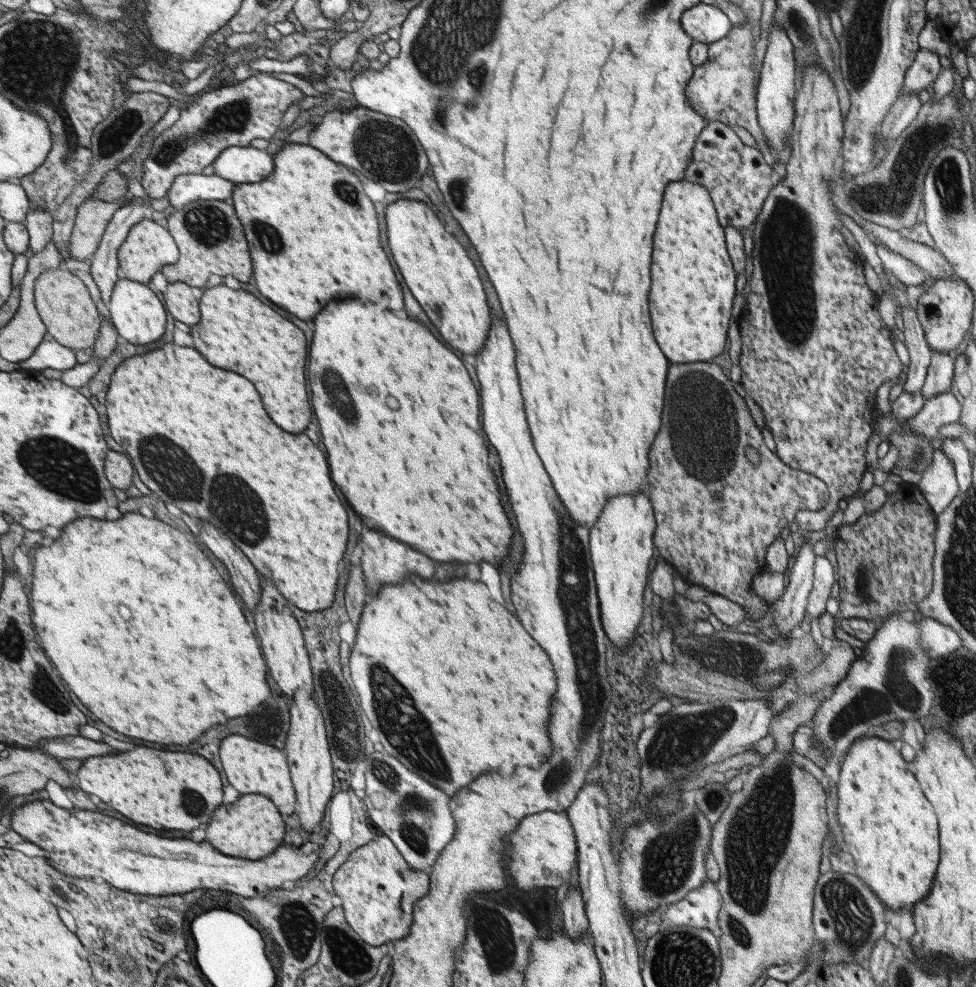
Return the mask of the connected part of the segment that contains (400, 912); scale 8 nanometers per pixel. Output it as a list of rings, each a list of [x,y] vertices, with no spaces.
[[[375,836],[367,844],[349,853],[349,859],[333,877],[338,896],[342,898],[343,908],[351,927],[360,935],[365,944],[379,946],[390,941],[403,939],[411,930],[412,908],[427,894],[428,873],[409,869],[400,851],[393,846],[386,836]]]

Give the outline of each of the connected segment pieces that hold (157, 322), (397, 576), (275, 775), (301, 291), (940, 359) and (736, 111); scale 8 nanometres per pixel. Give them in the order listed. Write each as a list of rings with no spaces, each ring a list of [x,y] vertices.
[[[121,277],[120,282],[117,282],[116,290],[113,291],[113,300],[108,308],[118,333],[132,344],[151,344],[165,334],[167,308],[159,300],[159,296],[146,284]]]
[[[367,528],[361,530],[361,557],[359,565],[363,576],[363,583],[367,588],[367,593],[373,594],[385,584],[395,584],[401,582],[405,578],[405,574],[415,574],[421,578],[429,578],[433,574],[433,562],[429,558],[425,558],[423,554],[411,550],[405,544],[399,544],[395,540],[389,540],[377,532],[371,532]]]
[[[227,736],[221,744],[221,760],[225,764],[227,780],[241,794],[261,794],[268,796],[277,804],[281,813],[294,814],[297,810],[297,788],[293,786],[292,765],[289,764],[287,752],[281,748],[275,748],[270,744],[261,744],[255,740],[249,740],[245,736]]]
[[[291,143],[282,146],[277,153],[277,168],[273,176],[261,184],[238,184],[232,196],[237,216],[241,216],[241,222],[245,224],[249,246],[253,248],[255,280],[259,284],[259,292],[301,320],[313,320],[329,304],[329,296],[351,298],[357,294],[357,298],[383,304],[391,312],[403,310],[397,278],[379,246],[379,224],[375,210],[363,194],[357,176],[351,174],[351,169],[345,168],[345,164],[338,163],[311,144]]]
[[[930,350],[930,354],[927,373],[925,373],[925,380],[920,390],[923,400],[949,390],[951,375],[953,375],[953,362],[947,353]]]
[[[747,20],[741,26],[734,23],[723,39],[707,45],[709,58],[697,66],[697,76],[693,76],[693,84],[689,84],[689,96],[693,96],[692,108],[697,108],[697,113],[701,112],[705,122],[717,120],[727,126],[741,126],[755,138],[755,143],[763,144],[756,114],[755,95],[753,96],[753,81],[757,81],[757,88],[759,76],[751,68],[755,51],[752,30],[753,26]]]

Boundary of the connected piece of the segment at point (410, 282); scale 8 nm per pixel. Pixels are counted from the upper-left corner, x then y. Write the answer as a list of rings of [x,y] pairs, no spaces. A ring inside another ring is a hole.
[[[397,200],[389,204],[385,208],[385,222],[393,262],[413,298],[437,328],[441,340],[463,354],[475,354],[487,343],[489,308],[477,270],[461,244],[443,230],[441,222],[425,204],[415,200]]]

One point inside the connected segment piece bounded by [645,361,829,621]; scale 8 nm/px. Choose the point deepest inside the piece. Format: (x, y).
(699, 462)

